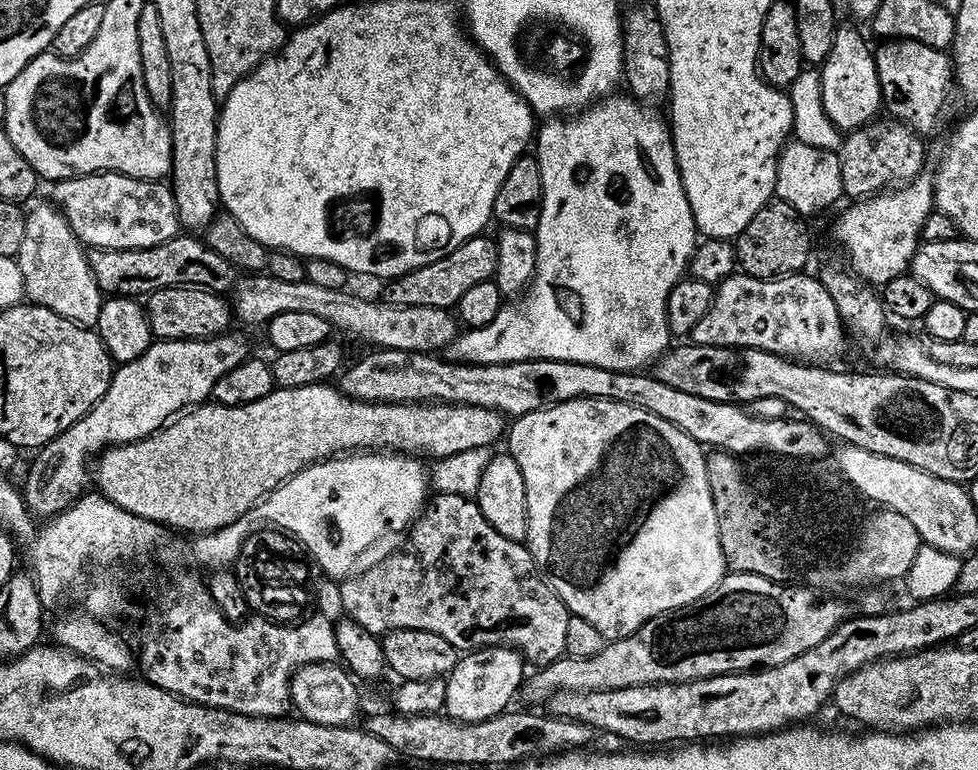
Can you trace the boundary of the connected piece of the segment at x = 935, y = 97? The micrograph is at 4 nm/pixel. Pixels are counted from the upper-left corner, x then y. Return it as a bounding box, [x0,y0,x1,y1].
[875,42,954,137]

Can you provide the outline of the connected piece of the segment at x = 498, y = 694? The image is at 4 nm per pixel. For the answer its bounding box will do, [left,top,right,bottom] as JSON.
[446,646,526,724]

